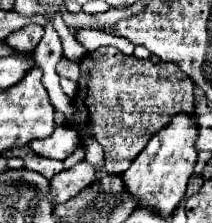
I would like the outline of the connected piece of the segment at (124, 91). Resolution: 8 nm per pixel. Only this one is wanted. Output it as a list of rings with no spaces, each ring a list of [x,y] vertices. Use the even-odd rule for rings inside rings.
[[[98,47],[80,59],[80,75],[86,77],[78,83],[78,93],[72,99],[78,117],[68,125],[82,127],[82,133],[78,133],[80,145],[84,145],[84,137],[92,137],[104,147],[104,171],[108,175],[122,175],[142,147],[148,145],[154,131],[166,127],[176,111],[194,111],[194,83],[176,63],[153,63],[126,56],[116,47]]]

